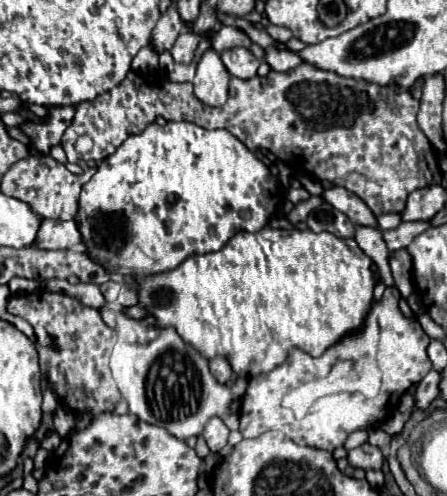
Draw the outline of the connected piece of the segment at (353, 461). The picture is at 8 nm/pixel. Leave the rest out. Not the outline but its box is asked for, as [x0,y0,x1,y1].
[347,443,383,469]

